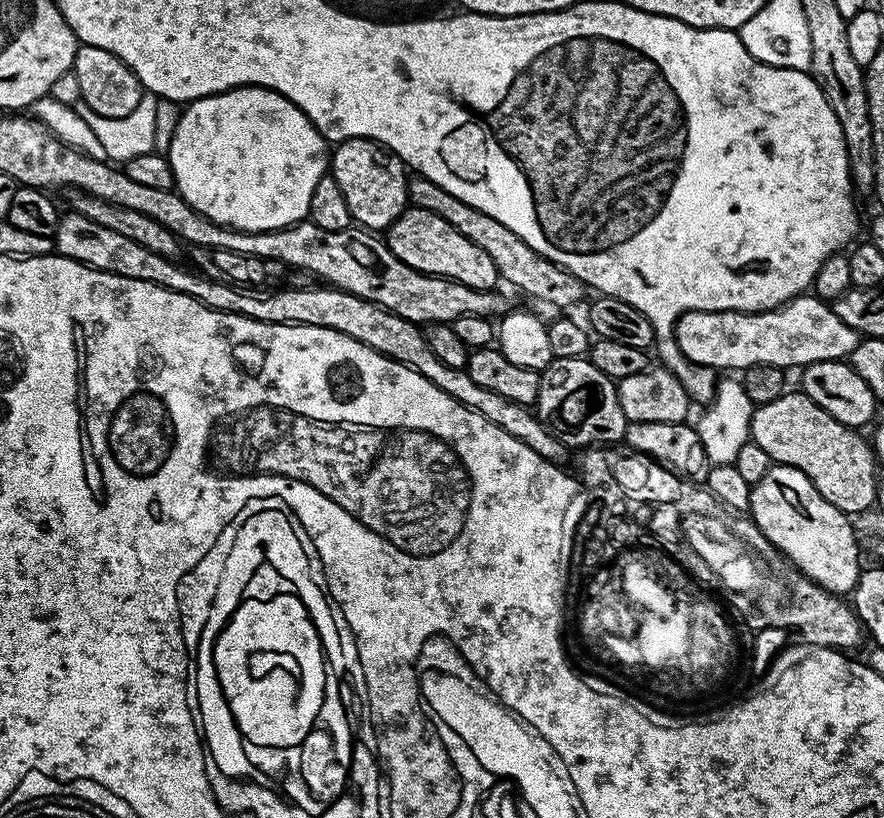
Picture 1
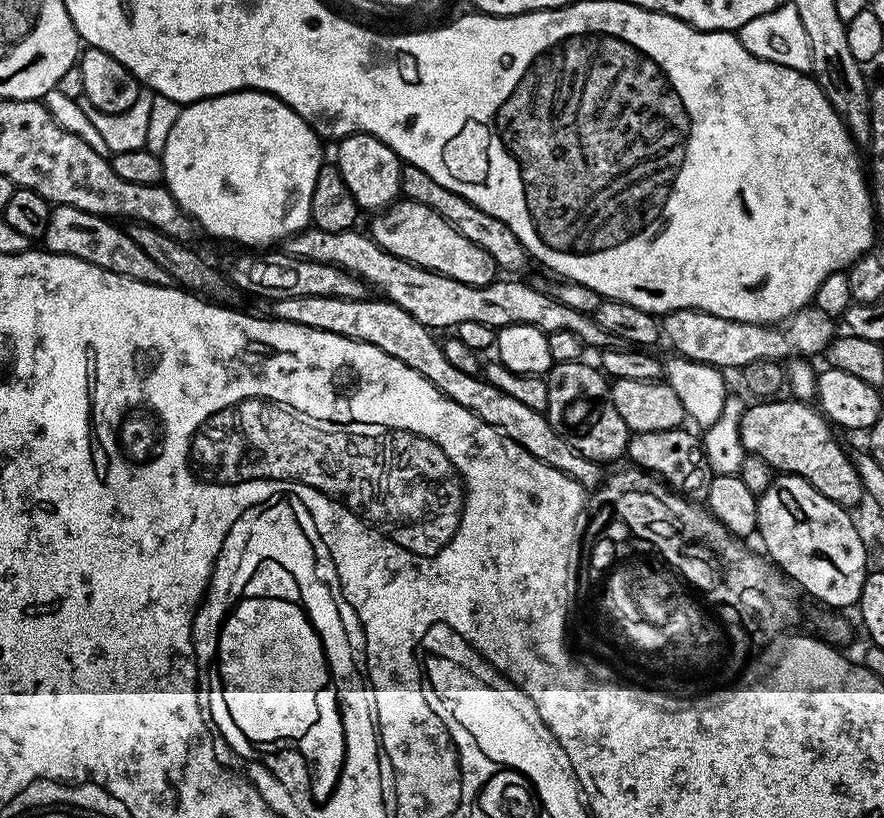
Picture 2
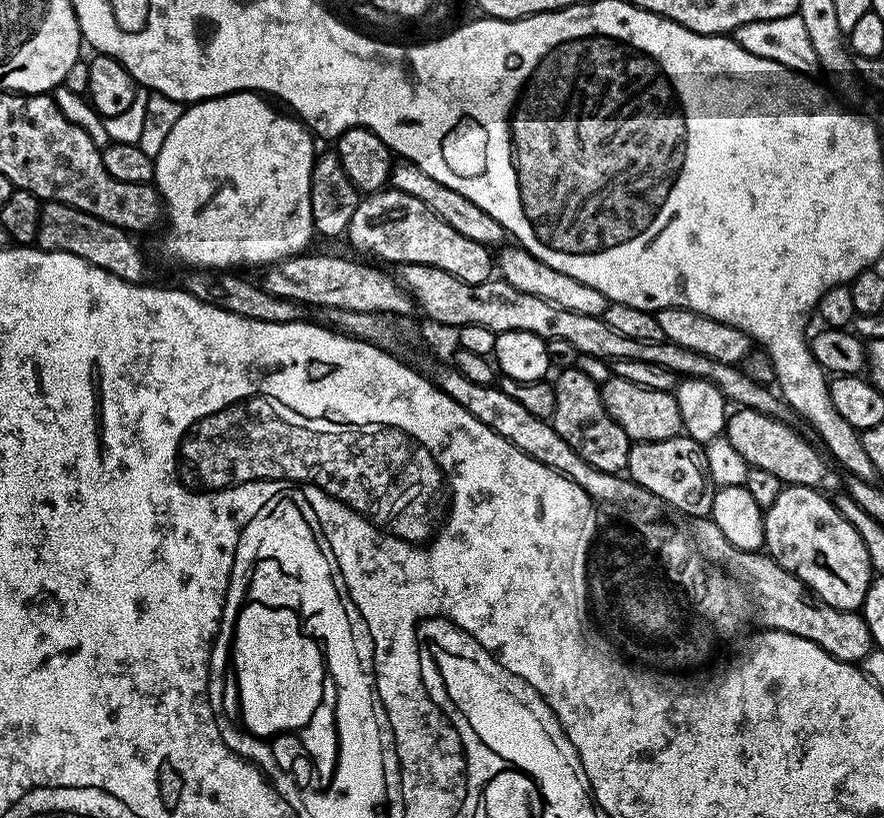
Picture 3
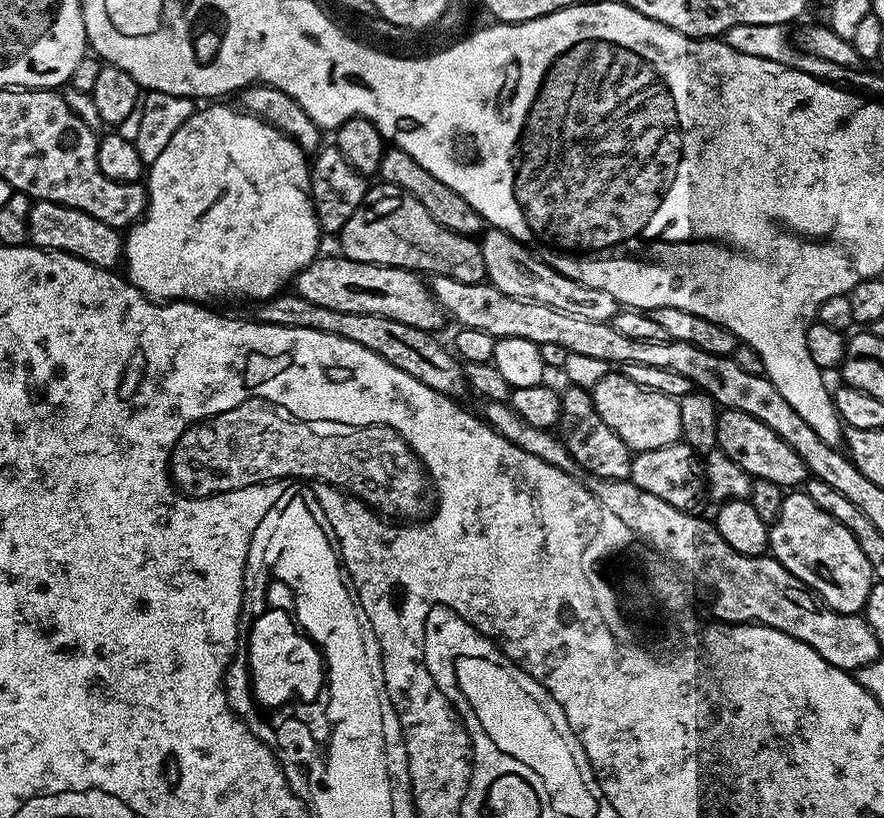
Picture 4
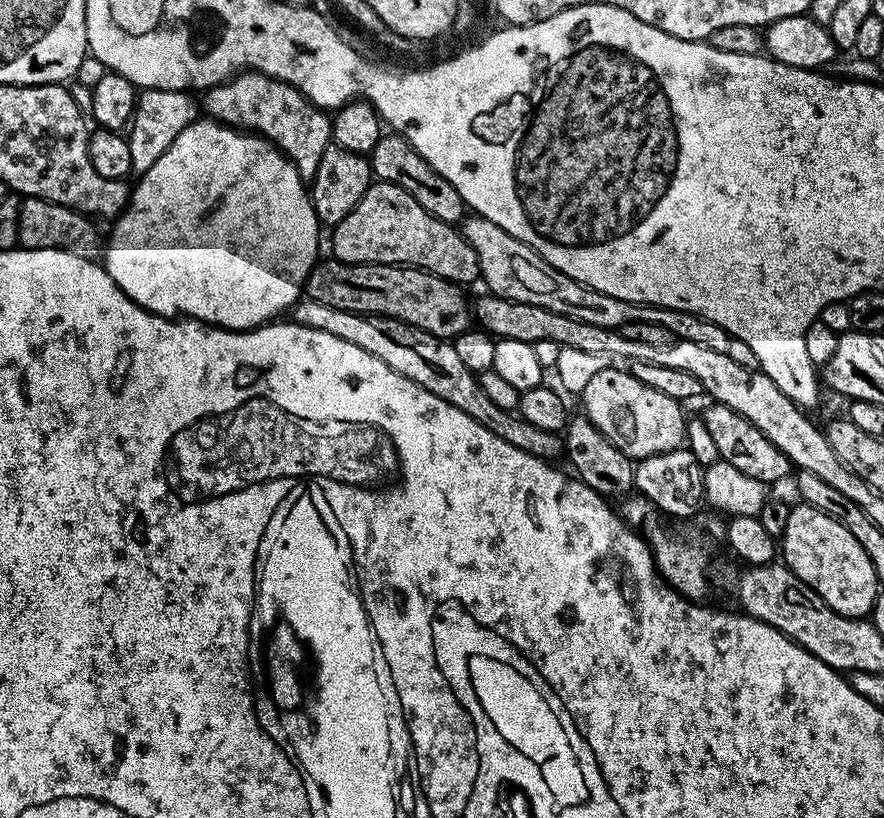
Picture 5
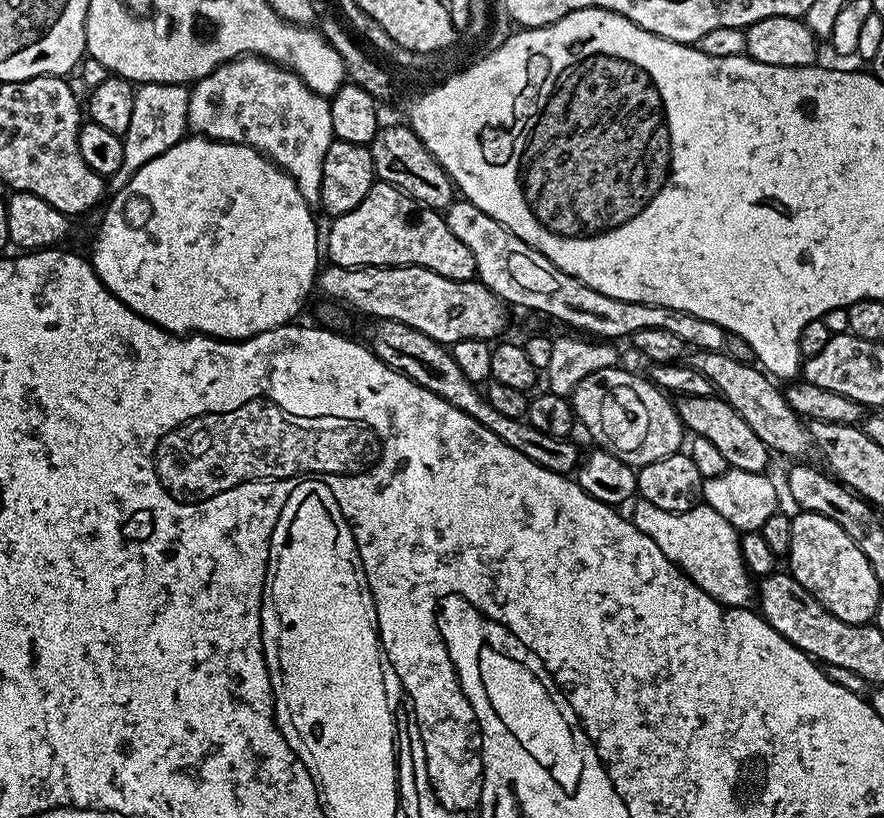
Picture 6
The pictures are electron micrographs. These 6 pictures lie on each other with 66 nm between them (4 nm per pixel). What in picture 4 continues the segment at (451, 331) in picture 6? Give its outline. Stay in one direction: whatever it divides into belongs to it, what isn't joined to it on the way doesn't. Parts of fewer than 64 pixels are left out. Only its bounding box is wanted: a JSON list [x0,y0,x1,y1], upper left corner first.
[294,254,446,334]

